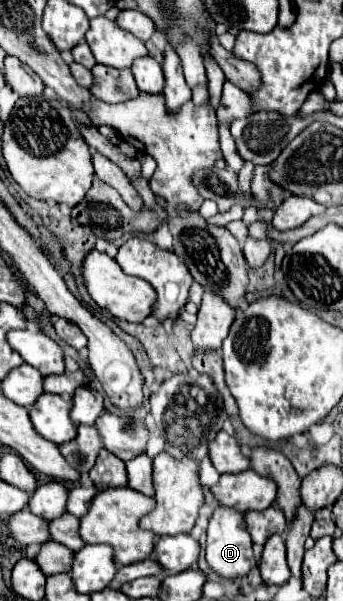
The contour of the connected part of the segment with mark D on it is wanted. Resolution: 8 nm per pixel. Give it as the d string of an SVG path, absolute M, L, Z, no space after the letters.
M218 506L208 524L208 540L206 540L206 562L220 578L242 578L254 566L256 558L252 552L252 540L248 530L244 530L244 516L236 510Z

